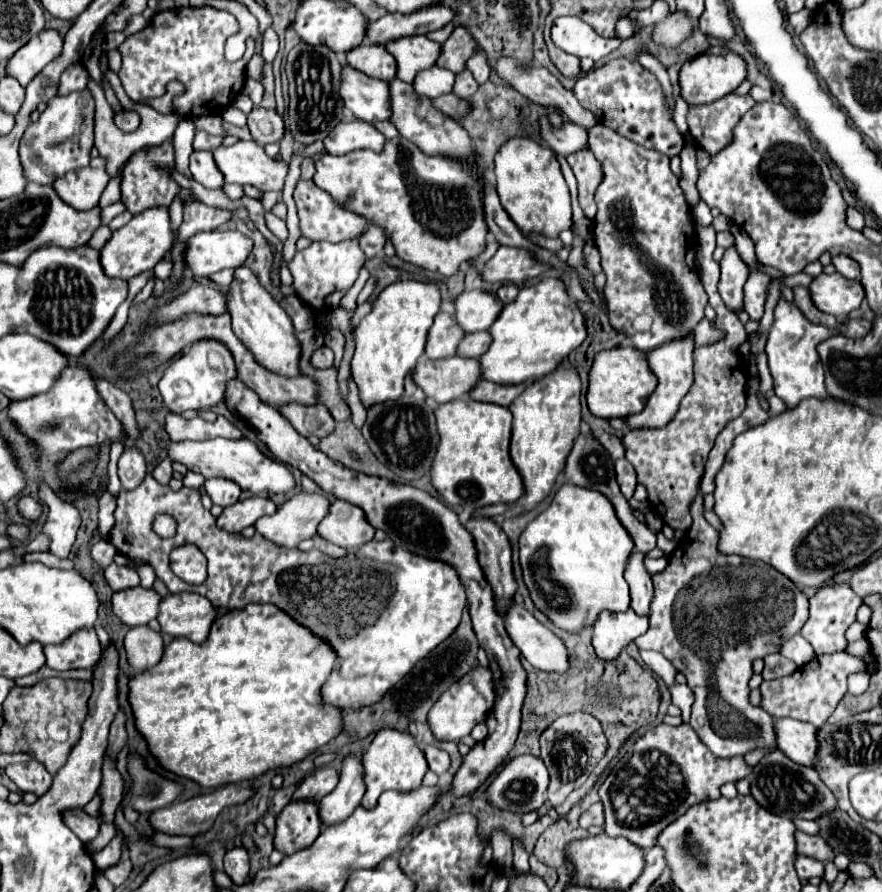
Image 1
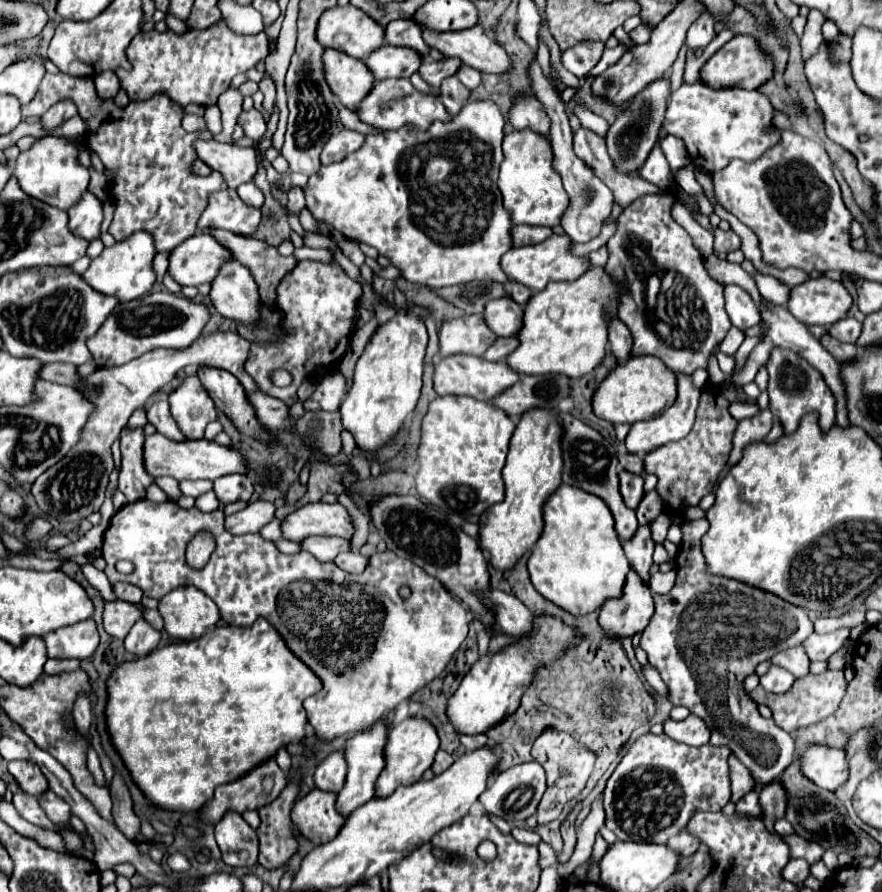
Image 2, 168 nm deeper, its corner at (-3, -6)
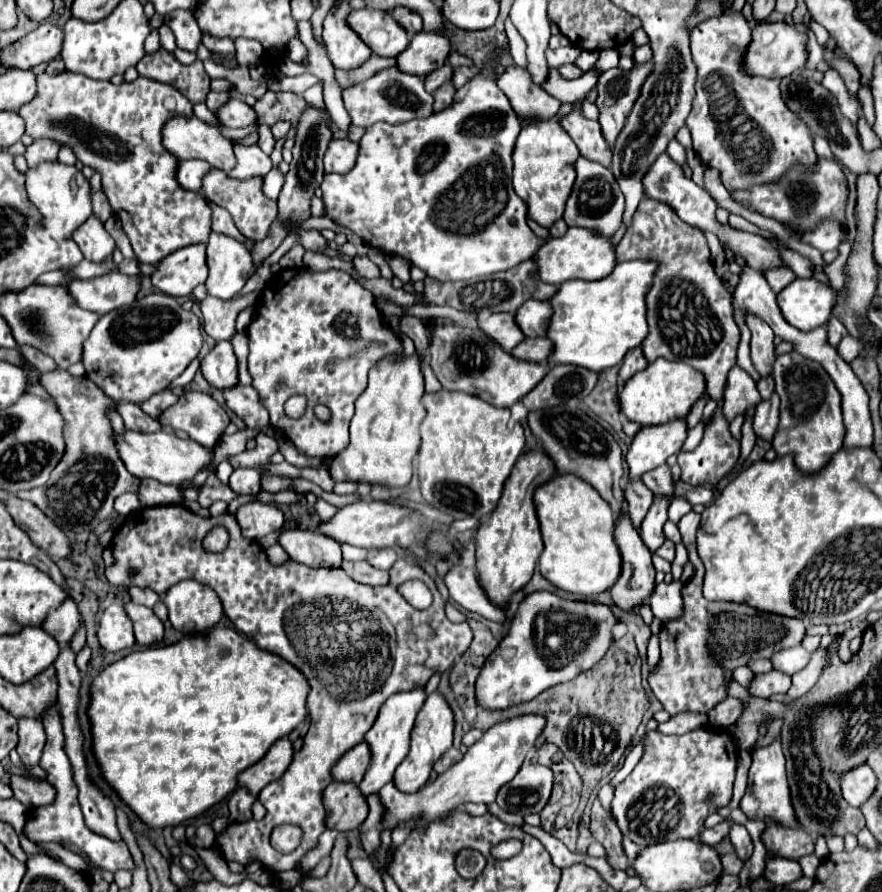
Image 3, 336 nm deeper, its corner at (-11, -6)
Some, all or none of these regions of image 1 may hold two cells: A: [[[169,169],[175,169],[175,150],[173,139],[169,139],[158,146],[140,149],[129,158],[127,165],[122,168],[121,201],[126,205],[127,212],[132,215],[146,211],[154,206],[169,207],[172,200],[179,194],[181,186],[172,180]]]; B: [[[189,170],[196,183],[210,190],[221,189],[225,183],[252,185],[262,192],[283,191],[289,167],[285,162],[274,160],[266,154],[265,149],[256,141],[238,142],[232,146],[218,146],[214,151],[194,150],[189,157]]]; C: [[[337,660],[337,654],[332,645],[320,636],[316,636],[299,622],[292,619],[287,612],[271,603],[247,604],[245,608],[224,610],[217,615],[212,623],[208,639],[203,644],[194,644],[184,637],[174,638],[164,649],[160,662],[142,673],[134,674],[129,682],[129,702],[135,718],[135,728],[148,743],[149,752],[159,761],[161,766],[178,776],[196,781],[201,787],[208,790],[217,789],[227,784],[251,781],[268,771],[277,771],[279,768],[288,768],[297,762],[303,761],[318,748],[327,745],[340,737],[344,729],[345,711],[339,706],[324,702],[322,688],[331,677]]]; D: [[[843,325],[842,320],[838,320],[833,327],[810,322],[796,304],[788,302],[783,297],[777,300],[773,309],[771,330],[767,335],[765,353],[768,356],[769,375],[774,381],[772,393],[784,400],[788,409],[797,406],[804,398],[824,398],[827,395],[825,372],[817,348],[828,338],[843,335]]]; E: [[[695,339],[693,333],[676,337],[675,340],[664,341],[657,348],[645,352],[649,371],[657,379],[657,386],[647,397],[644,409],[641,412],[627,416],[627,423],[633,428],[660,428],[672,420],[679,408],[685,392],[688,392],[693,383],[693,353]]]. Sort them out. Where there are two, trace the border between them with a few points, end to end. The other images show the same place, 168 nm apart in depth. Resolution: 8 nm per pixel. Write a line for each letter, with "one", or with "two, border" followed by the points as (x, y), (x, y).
A: one
B: two, border (212, 151), (211, 154), (225, 182)
C: one
D: one
E: one

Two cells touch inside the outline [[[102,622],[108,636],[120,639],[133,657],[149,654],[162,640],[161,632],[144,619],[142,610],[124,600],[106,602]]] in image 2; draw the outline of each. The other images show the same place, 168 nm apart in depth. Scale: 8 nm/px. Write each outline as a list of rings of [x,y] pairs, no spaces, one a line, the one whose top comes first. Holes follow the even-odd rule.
[[[124,600],[106,602],[103,609],[103,629],[108,636],[120,639],[122,642],[135,622],[140,619],[144,619],[142,610],[132,603],[124,602]]]
[[[140,619],[126,634],[123,645],[131,656],[142,657],[155,650],[161,640],[161,632],[155,630],[145,619]]]

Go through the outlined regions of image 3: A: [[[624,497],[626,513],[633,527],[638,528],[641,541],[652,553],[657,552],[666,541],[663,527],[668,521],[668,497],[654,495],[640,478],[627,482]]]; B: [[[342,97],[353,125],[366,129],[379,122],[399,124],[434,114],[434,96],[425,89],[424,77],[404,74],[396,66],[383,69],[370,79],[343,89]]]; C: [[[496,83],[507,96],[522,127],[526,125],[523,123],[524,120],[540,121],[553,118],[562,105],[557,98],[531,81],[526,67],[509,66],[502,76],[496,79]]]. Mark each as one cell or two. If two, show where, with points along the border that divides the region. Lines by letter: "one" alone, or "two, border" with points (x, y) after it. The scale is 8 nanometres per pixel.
A: two, border (655, 495), (638, 525), (638, 529)
B: one
C: one

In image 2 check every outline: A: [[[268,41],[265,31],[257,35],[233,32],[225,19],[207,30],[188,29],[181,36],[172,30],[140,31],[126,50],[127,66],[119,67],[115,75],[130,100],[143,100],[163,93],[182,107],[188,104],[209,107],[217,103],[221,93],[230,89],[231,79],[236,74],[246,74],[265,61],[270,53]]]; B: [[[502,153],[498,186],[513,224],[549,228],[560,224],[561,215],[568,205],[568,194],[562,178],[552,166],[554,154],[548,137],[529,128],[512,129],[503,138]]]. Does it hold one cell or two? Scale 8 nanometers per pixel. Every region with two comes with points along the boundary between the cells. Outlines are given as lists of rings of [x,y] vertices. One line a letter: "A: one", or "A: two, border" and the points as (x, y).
A: one
B: one

